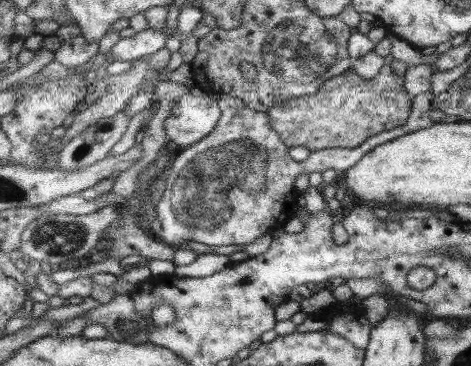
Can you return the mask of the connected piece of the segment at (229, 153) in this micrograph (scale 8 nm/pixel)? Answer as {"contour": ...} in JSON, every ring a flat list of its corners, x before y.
{"contour":[[431,91,419,93,413,97,411,115,405,125,376,133,354,149,333,147,313,151,304,161,297,163,289,157,289,146,283,145,281,135,271,129,267,112,251,109,245,101,231,94,213,96,222,110,218,127,205,140,184,148,177,155,162,178,155,198,156,219,162,225,160,240,168,247,186,247,187,241,217,247,249,245,269,229,284,227,293,215,293,211,289,211,291,205,273,203,295,203,297,193,293,191,293,181,303,171,323,173,331,167,335,171,345,171,379,145,435,123,429,117,434,96]]}

